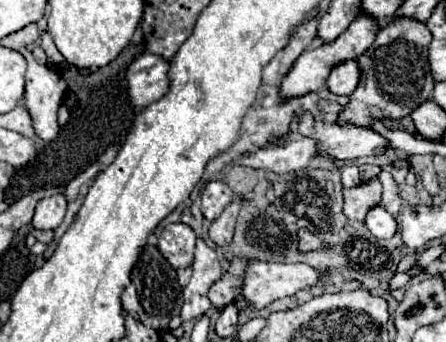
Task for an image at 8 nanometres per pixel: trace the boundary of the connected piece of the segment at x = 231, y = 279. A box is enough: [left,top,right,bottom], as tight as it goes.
[209,258,247,308]

